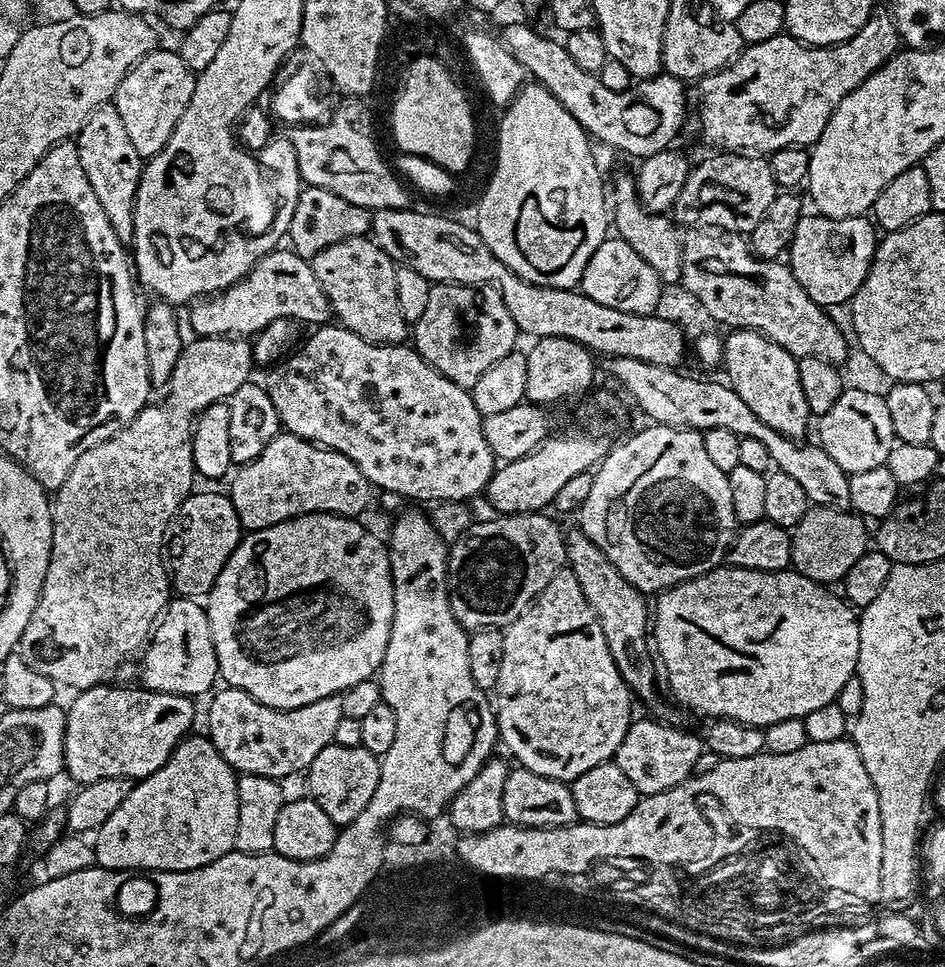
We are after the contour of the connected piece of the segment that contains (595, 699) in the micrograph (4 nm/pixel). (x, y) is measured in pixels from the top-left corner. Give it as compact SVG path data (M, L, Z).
M565 566L560 569L558 574L554 574L554 578L550 578L546 590L542 590L542 594L537 596L535 602L514 623L503 629L503 633L502 670L498 673L498 682L494 689L494 695L496 695L496 700L494 696L494 711L498 736L502 744L508 747L509 754L507 753L507 755L513 761L516 759L515 763L521 768L528 768L534 774L542 774L546 778L565 782L578 779L582 774L586 774L586 770L594 770L594 766L609 763L615 757L622 738L626 738L628 725L634 719L634 713L632 713L634 696L620 676L618 666L606 646L606 634L602 634L602 626L598 622L590 602L586 602L586 594L582 594L582 586L578 586L578 578L574 578L571 568Z

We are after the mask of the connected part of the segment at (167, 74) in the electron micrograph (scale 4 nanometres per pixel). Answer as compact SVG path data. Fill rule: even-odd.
M157 50L149 56L143 56L128 71L126 78L122 78L114 103L118 114L122 114L122 126L126 126L126 134L130 134L130 143L140 156L151 158L163 150L186 106L192 101L195 85L196 76L176 50Z

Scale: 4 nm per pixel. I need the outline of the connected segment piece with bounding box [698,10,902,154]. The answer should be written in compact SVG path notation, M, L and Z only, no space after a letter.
M873 11L872 17L866 22L866 26L862 26L862 30L858 30L858 34L854 34L854 38L850 38L841 44L834 44L831 48L814 48L807 44L800 43L793 36L781 34L770 38L770 42L758 42L745 47L744 51L721 72L715 72L704 77L699 81L700 88L700 132L704 135L704 140L708 144L713 144L713 149L724 149L730 152L746 152L749 154L771 154L781 152L784 148L795 148L797 146L811 146L822 134L822 130L826 130L826 126L830 122L830 118L834 114L834 110L842 102L842 98L850 95L855 88L862 86L862 82L866 82L866 78L870 78L870 74L877 72L891 56L895 56L901 47L900 31L896 29L896 21L892 19L887 11Z

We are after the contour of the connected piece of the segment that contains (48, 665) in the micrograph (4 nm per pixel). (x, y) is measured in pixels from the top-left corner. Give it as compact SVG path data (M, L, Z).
M202 336L189 339L178 358L174 374L167 382L168 397L157 408L145 406L122 431L114 434L106 442L86 450L86 454L82 454L82 458L78 458L78 462L74 462L74 470L70 470L70 474L66 474L66 482L62 482L62 486L55 489L54 499L50 504L52 510L50 566L46 570L46 580L40 591L34 614L18 645L18 654L28 666L34 666L34 670L38 670L40 674L46 674L46 678L50 678L57 685L69 684L72 690L83 690L111 681L111 676L115 674L116 667L123 662L124 656L130 655L135 648L140 650L145 647L153 628L156 627L165 608L170 603L170 595L168 596L168 592L170 593L170 568L166 563L165 553L164 556L160 553L160 547L163 544L165 547L166 537L173 527L180 507L184 505L184 499L192 495L194 491L192 476L195 477L197 471L192 457L192 429L196 427L196 417L201 412L205 412L211 404L227 401L228 397L234 394L234 390L238 390L238 386L249 383L251 376L248 375L251 374L252 368L254 369L254 348L247 339L234 336Z

